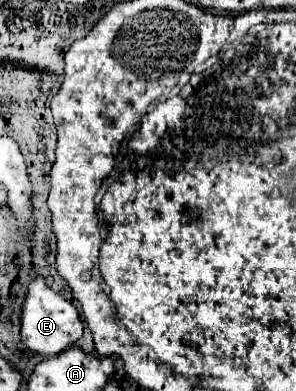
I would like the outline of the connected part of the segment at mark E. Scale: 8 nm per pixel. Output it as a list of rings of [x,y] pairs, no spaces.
[[[34,275],[28,289],[26,289],[20,325],[22,325],[22,329],[20,329],[22,345],[26,349],[30,349],[32,353],[38,353],[38,355],[44,355],[44,357],[54,357],[54,355],[66,351],[84,333],[84,325],[80,321],[80,315],[78,315],[76,307],[68,299],[64,299],[62,295],[52,291],[46,285],[42,275]]]

